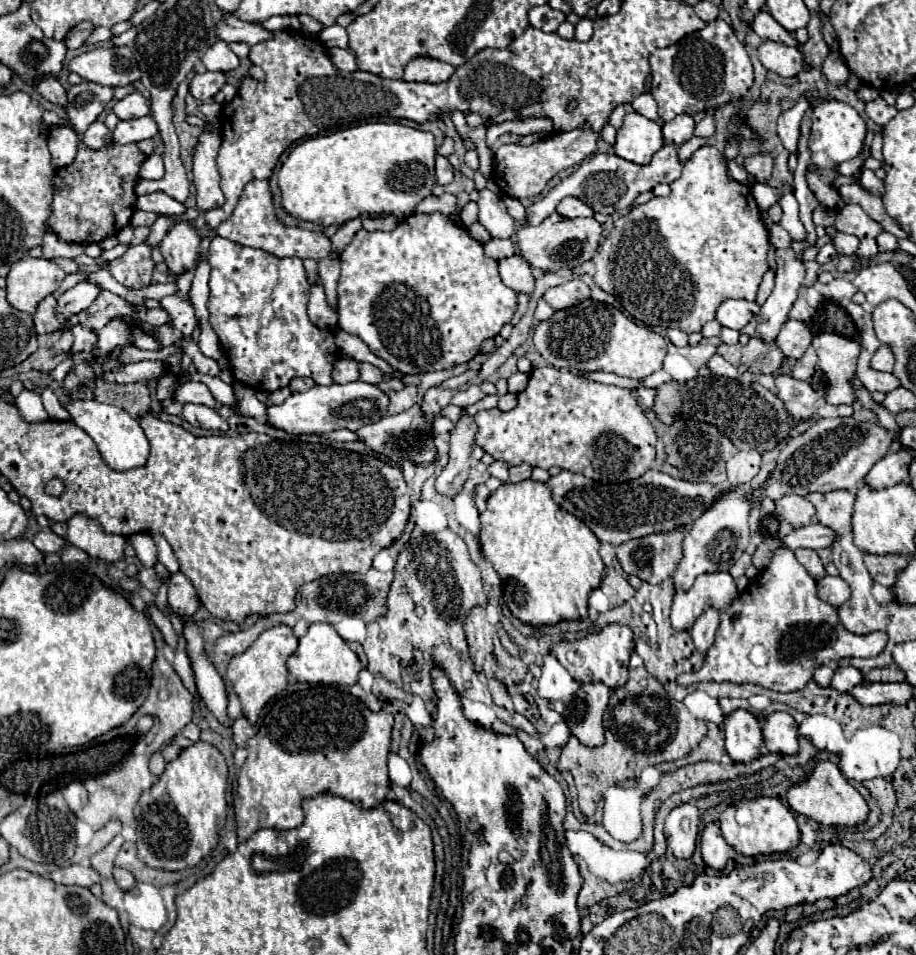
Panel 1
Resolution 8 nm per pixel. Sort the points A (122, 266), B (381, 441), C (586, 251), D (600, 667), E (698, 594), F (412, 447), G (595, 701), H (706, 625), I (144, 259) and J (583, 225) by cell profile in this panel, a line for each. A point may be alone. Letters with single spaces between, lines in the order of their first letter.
A I
B F
C J
D
E
G
H

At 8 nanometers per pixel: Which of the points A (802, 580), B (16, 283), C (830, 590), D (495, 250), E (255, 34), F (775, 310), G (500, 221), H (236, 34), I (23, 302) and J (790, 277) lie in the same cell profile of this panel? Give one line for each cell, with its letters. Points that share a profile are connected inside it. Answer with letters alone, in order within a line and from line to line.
A
B I
C
D
E H
F J
G

